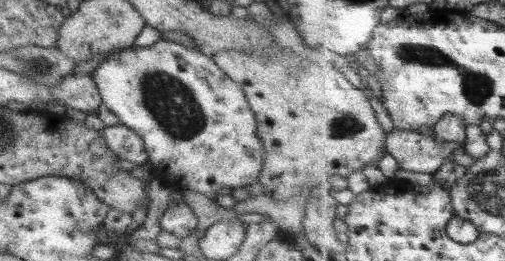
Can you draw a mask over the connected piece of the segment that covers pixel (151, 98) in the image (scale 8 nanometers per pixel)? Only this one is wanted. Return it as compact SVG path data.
M162 38L162 40L157 41L153 45L145 47L133 45L130 48L116 50L112 54L109 54L90 75L93 78L93 82L95 82L95 86L97 86L97 90L99 90L99 94L101 94L101 100L105 104L105 108L117 115L121 125L125 125L125 127L131 129L141 137L144 141L145 151L147 151L148 161L154 166L154 175L160 177L162 182L173 191L183 192L185 190L193 190L210 197L212 200L216 200L219 195L216 194L217 191L222 191L223 187L235 189L235 187L257 183L265 161L265 147L258 138L259 136L257 136L257 119L253 112L251 112L251 108L249 108L249 102L247 102L247 97L243 90L241 90L241 86L232 81L230 77L227 77L225 72L219 69L219 66L212 57L200 51L189 49L180 42L176 43L175 41Z

